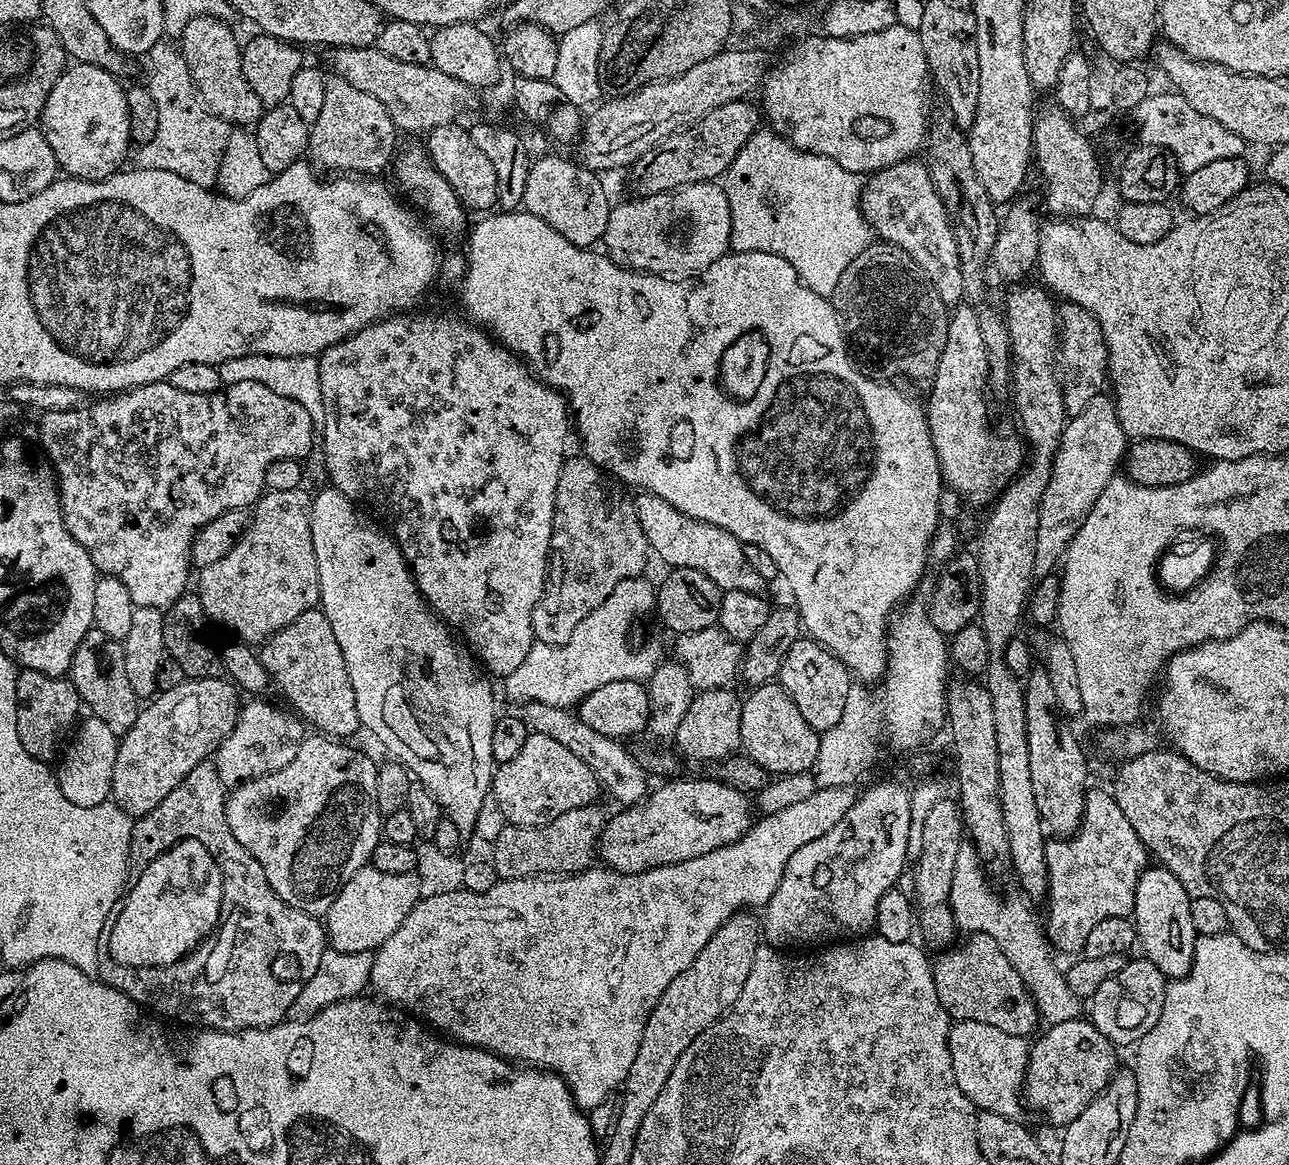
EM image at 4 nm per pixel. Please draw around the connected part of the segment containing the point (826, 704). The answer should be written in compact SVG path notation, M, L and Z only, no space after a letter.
M801 638L786 650L778 683L790 694L794 706L802 713L802 718L810 722L814 731L823 734L830 726L838 726L838 718L846 710L846 698L850 698L854 687L854 677L844 663L830 649L824 648L817 640Z

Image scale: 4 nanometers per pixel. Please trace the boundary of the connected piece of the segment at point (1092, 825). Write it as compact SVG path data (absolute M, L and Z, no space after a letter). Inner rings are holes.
M1089 791L1084 797L1084 821L1079 830L1067 838L1052 838L1046 843L1046 866L1048 867L1048 924L1046 935L1053 949L1079 953L1084 947L1090 930L1098 922L1115 916L1131 917L1136 910L1136 887L1150 856L1138 838L1134 826L1122 814L1115 795L1108 792Z

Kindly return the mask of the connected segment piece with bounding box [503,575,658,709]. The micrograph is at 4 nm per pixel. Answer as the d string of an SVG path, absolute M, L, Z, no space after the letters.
M638 575L618 582L610 598L606 598L598 610L590 610L590 614L574 626L574 634L570 634L565 644L533 643L530 654L526 654L518 670L503 681L505 694L519 702L533 700L571 709L594 694L598 686L627 680L648 681L658 663L656 648L652 644L645 648L632 648L628 641L628 631L632 628L636 612L643 608L651 609L656 603L657 585L644 579L643 575Z

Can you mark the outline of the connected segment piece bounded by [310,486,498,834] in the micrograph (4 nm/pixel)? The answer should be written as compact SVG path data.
M325 486L320 493L315 493L312 496L310 511L312 514L310 530L312 531L314 554L318 562L318 578L320 579L319 607L326 614L326 618L330 618L330 627L334 630L334 638L338 638L338 646L342 646L342 654L346 658L346 670L350 674L350 686L354 686L354 702L358 702L361 725L365 729L369 728L384 743L385 750L392 755L389 757L395 758L403 764L419 783L426 786L426 790L430 790L432 797L440 804L441 813L450 822L454 822L458 831L462 834L475 833L478 814L490 800L492 777L494 775L494 761L490 754L490 734L494 734L494 722L498 715L498 709L496 709L496 696L492 693L491 686L488 685L489 677L482 671L481 665L474 659L473 653L453 635L448 625L428 607L418 590L416 579L412 577L412 571L409 570L399 546L379 523L376 523L377 525L371 524L367 520L369 517L357 507L353 500L346 498L346 494L342 494L331 486Z

